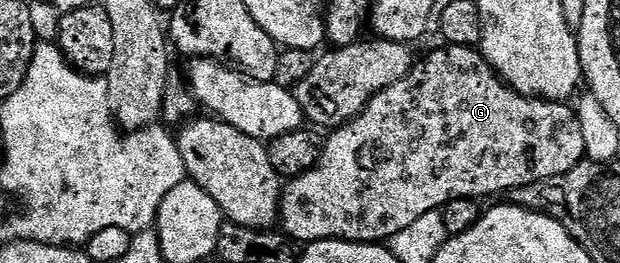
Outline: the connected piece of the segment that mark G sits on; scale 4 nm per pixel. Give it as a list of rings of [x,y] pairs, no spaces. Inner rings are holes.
[[[449,44],[444,49],[436,49],[429,55],[425,61],[417,60],[412,66],[412,70],[407,73],[402,79],[398,79],[398,83],[394,83],[390,87],[386,87],[382,92],[374,97],[358,116],[353,121],[348,121],[345,125],[339,126],[327,134],[324,150],[318,159],[318,163],[313,169],[302,174],[300,177],[293,177],[283,186],[280,195],[280,215],[278,218],[279,224],[282,226],[283,232],[287,233],[294,241],[301,243],[311,243],[314,241],[358,241],[361,243],[386,243],[391,237],[398,235],[400,231],[405,231],[406,227],[410,227],[412,223],[421,219],[422,215],[427,212],[434,212],[436,210],[443,210],[445,205],[450,204],[454,199],[462,199],[463,197],[471,197],[473,199],[485,199],[484,197],[492,197],[495,193],[504,193],[504,195],[511,194],[514,189],[521,189],[530,183],[538,183],[542,179],[554,179],[554,175],[566,175],[566,171],[570,171],[574,167],[578,167],[580,161],[585,160],[586,144],[582,137],[582,127],[579,126],[579,119],[577,117],[577,110],[571,104],[562,101],[543,101],[540,97],[527,97],[518,91],[514,91],[505,83],[501,77],[497,77],[495,71],[492,69],[492,64],[484,58],[483,53],[479,48],[472,48],[470,46],[458,46]]]

